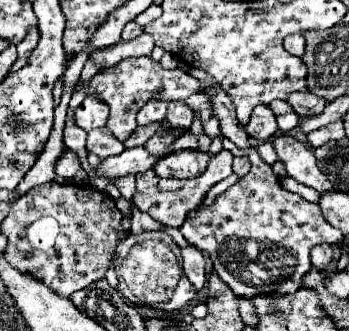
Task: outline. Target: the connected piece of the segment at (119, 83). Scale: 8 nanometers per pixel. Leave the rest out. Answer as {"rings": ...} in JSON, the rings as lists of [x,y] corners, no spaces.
{"rings":[[[128,57],[112,67],[102,69],[96,73],[90,83],[86,93],[94,95],[102,103],[110,107],[110,117],[106,127],[114,133],[118,141],[126,141],[132,131],[138,127],[136,123],[136,113],[146,105],[150,99],[160,99],[160,101],[184,101],[192,93],[200,91],[198,89],[198,79],[192,75],[184,73],[182,69],[164,69],[160,63],[152,61],[152,57]]]}

